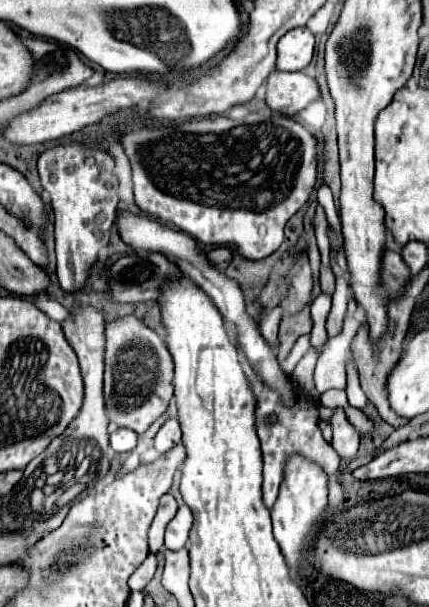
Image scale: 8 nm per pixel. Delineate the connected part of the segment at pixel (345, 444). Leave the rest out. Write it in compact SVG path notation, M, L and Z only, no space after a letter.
M337 409L333 419L331 419L331 427L333 427L333 449L339 453L343 465L347 465L349 461L355 459L357 455L357 447L361 437L355 433L355 429L349 425L343 409Z

